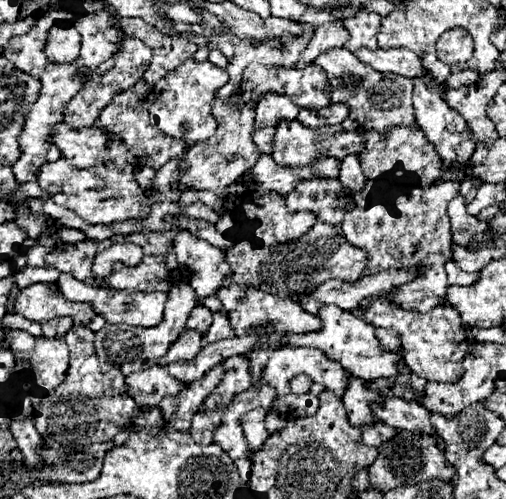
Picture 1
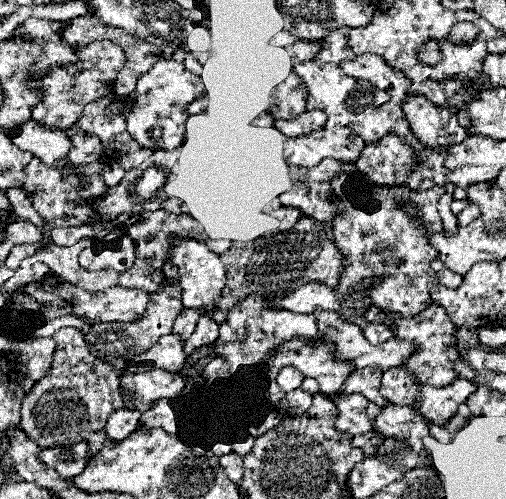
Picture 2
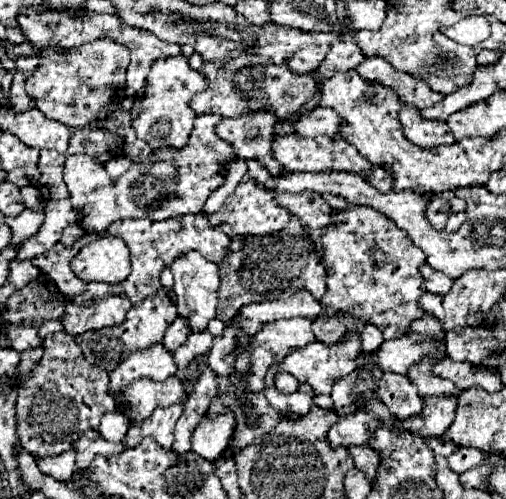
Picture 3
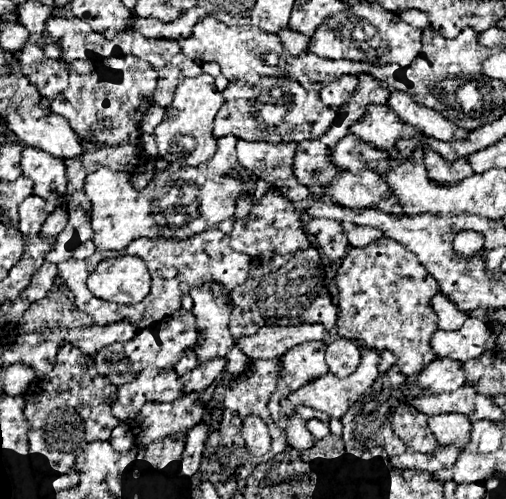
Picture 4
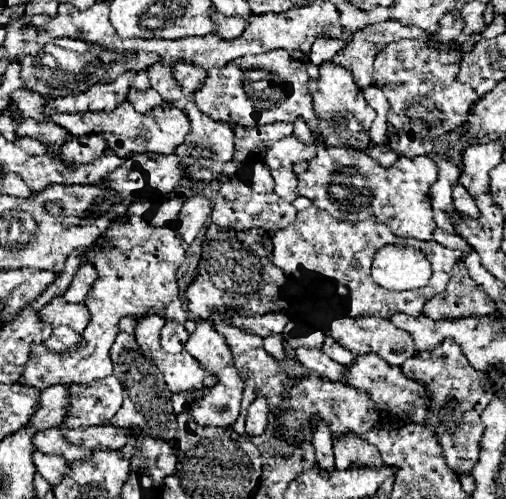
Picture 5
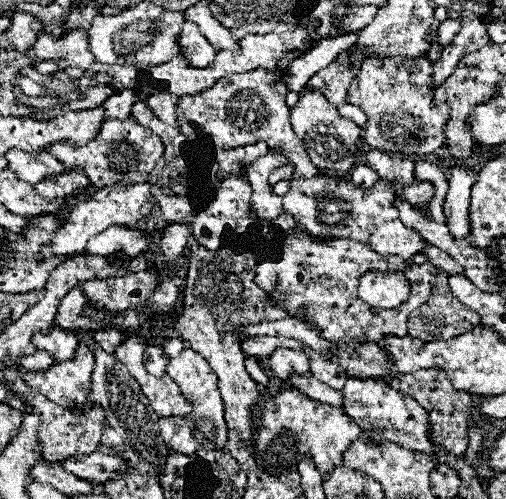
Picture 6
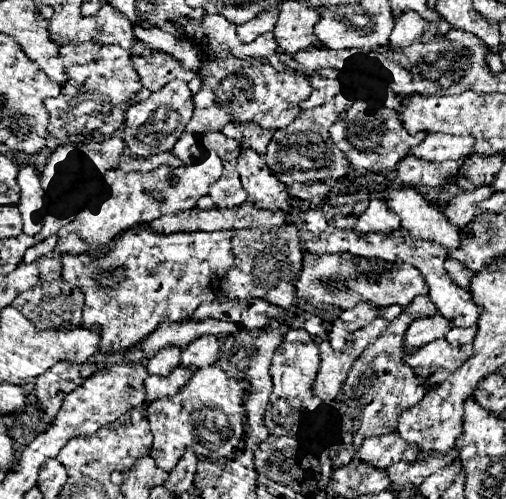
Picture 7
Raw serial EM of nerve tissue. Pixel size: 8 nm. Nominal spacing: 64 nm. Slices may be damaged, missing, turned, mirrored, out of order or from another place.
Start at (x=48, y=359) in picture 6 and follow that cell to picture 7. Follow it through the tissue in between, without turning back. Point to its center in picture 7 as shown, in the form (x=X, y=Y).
(x=457, y=337)

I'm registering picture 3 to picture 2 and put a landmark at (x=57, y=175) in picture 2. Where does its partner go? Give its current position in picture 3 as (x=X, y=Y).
(x=65, y=171)

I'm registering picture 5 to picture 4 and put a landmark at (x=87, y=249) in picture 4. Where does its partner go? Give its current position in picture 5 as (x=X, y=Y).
(x=436, y=236)

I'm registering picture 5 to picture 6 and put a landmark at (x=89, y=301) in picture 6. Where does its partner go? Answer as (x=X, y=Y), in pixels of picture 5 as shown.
(x=105, y=278)

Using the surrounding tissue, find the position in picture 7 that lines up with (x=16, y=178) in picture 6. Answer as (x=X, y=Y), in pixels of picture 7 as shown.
(x=470, y=154)

